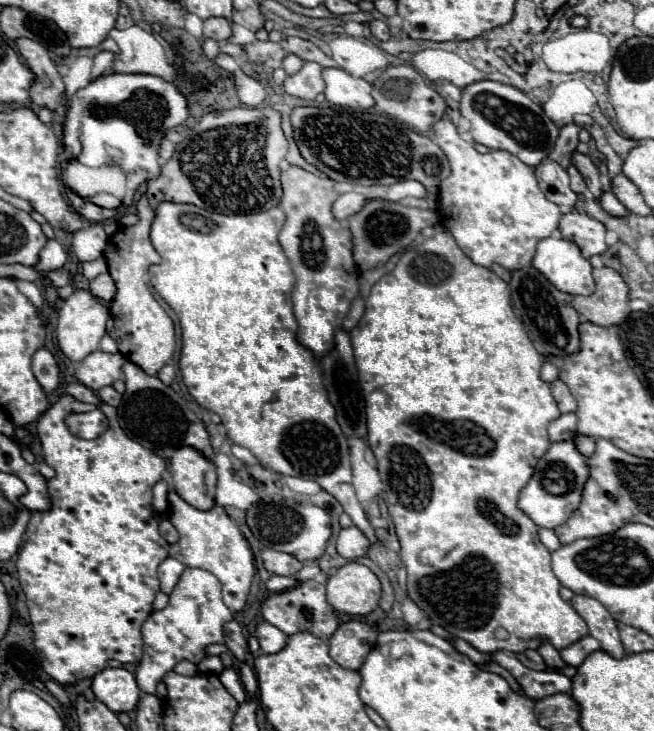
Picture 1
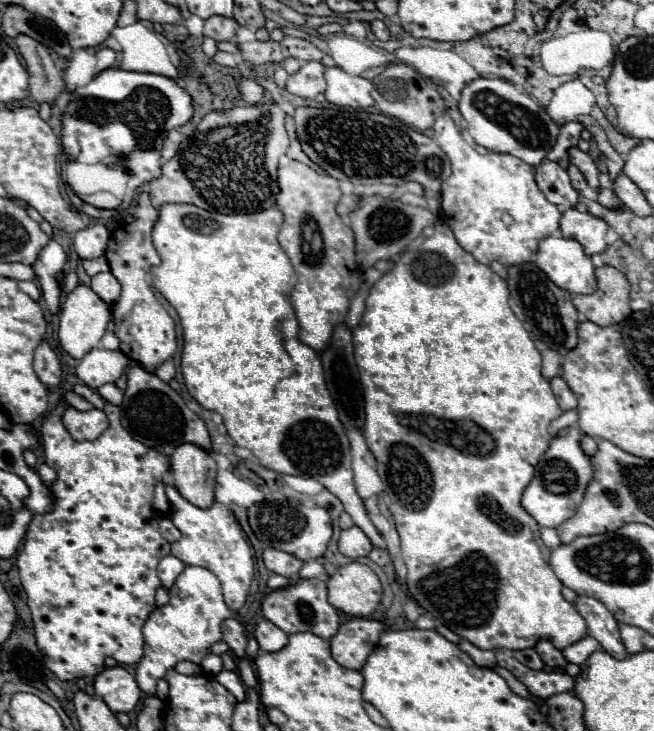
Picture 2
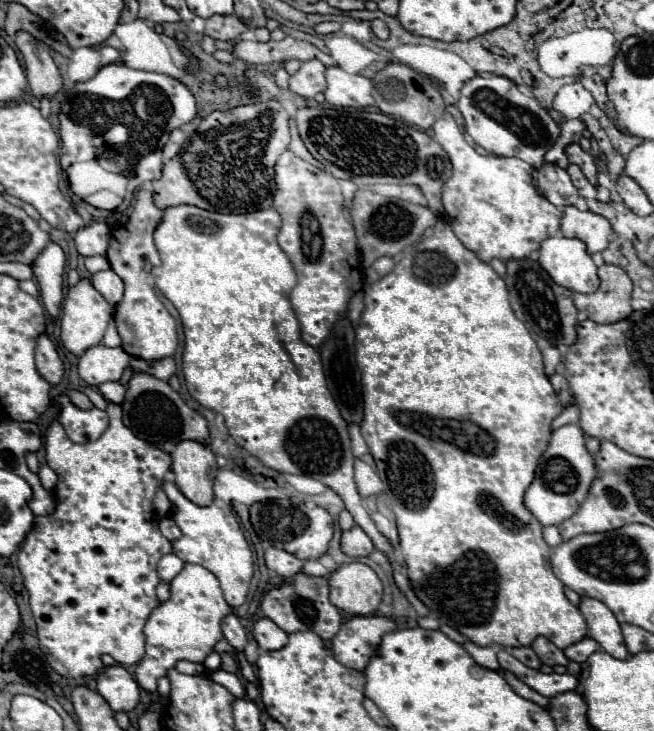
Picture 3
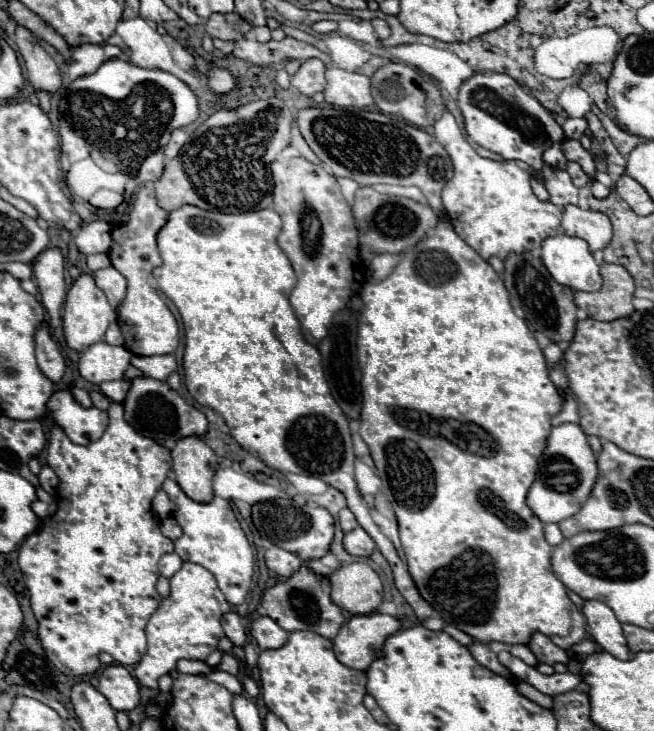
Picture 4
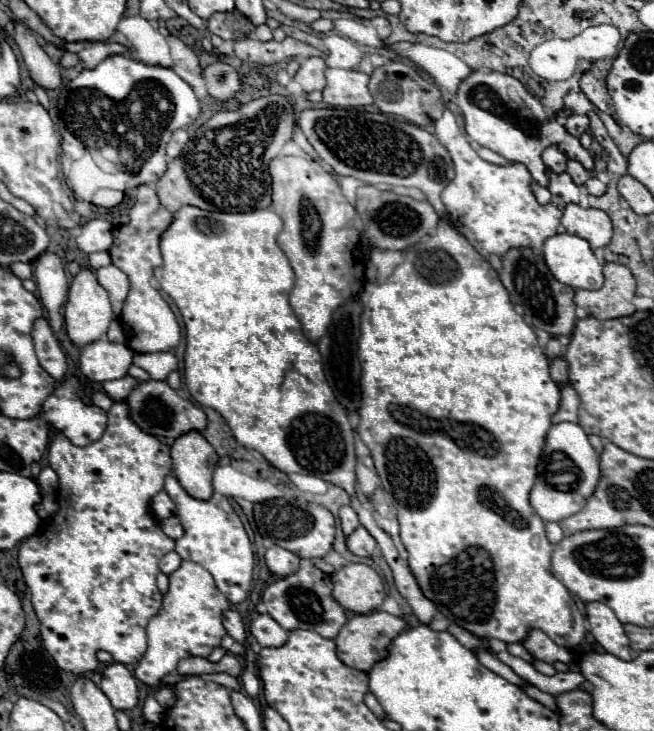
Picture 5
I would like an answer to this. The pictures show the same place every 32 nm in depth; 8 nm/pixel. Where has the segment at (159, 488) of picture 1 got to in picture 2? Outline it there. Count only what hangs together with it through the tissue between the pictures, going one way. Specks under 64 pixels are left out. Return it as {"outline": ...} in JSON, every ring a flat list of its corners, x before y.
{"outline":[[164,482,156,484,156,490,154,490,154,508,158,514,166,514,170,510,170,504,168,504,168,498,166,498,166,492,164,492]]}

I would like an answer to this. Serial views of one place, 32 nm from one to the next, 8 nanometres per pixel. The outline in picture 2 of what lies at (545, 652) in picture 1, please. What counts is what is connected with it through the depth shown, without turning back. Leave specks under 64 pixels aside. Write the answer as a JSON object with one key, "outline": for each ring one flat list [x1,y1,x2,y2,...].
{"outline":[[540,640,540,642,536,644,536,652,538,652,540,658,544,660,544,664,550,666,550,668,564,668,564,666,568,664,568,662,564,660,562,652,560,652,558,648,554,648,548,640]]}

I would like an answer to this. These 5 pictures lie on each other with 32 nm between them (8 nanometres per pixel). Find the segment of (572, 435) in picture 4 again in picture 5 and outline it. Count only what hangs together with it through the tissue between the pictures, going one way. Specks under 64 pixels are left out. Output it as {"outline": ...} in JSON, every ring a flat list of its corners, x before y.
{"outline":[[562,422,554,424,546,436,542,462,538,466,538,478,530,492,530,504,544,522,560,522,584,508,586,500,594,494,600,480,598,454,588,442,580,424]]}

